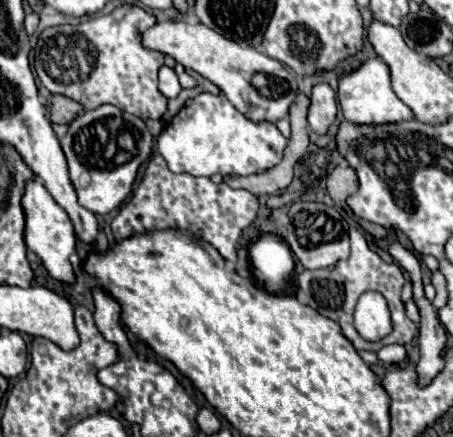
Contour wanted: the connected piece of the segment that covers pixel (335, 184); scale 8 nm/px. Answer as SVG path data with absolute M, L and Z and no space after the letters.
M338 164L330 174L328 174L328 194L330 198L336 202L336 206L344 208L348 214L350 208L346 204L346 198L352 196L356 190L358 190L358 178L356 178L356 172L348 166L348 164Z

